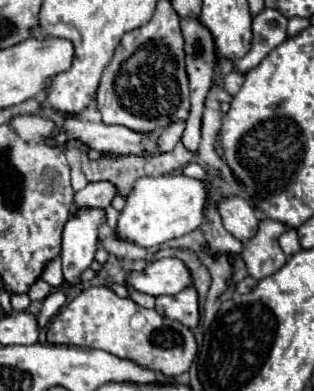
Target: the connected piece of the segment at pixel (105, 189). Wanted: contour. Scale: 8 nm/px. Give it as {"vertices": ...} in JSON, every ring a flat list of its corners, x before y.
{"vertices":[[110,182,88,184,84,190,76,192,74,208,108,208,114,196,116,188]]}

